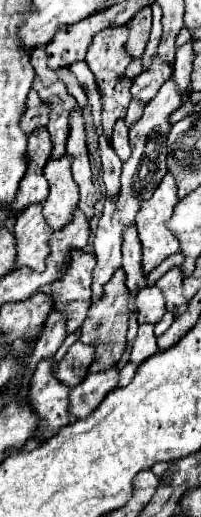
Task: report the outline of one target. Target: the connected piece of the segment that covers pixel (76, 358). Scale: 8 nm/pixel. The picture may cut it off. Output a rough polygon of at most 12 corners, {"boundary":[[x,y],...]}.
{"boundary":[[81,341],[69,347],[55,375],[75,387],[85,379],[93,345]]}

